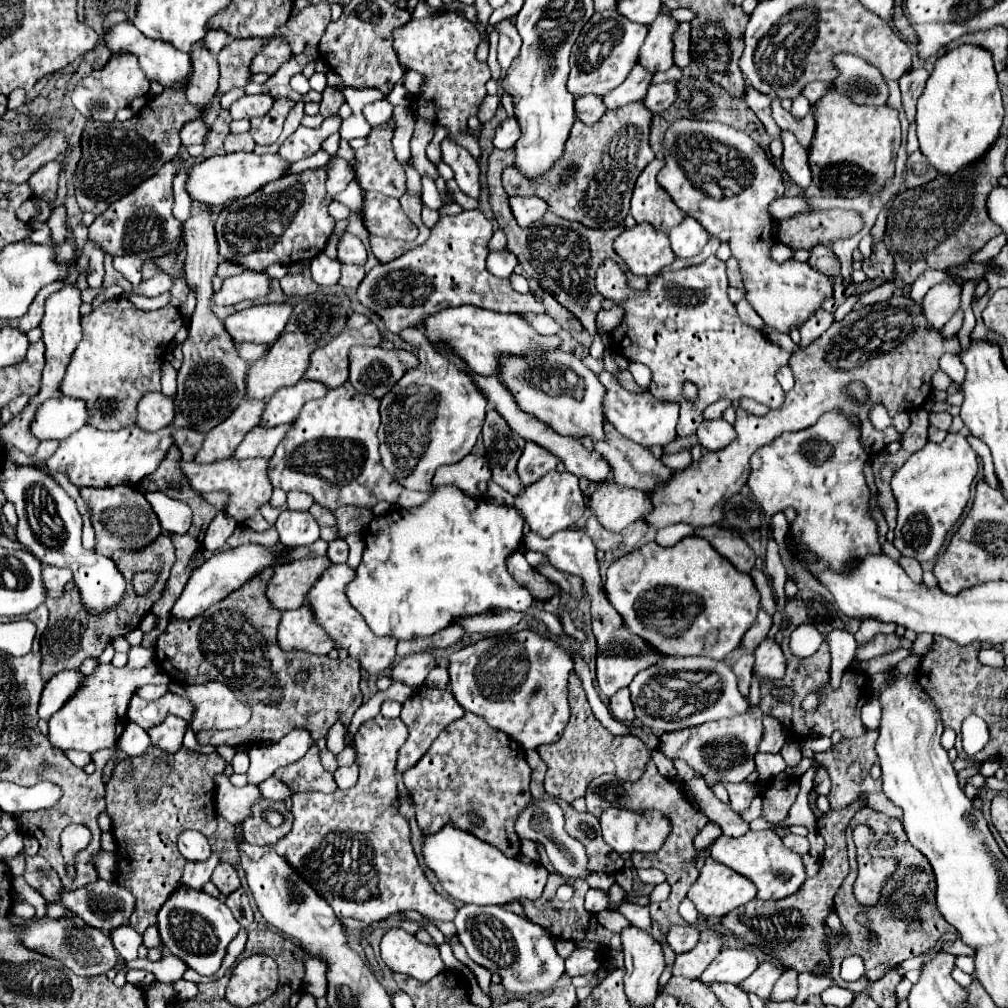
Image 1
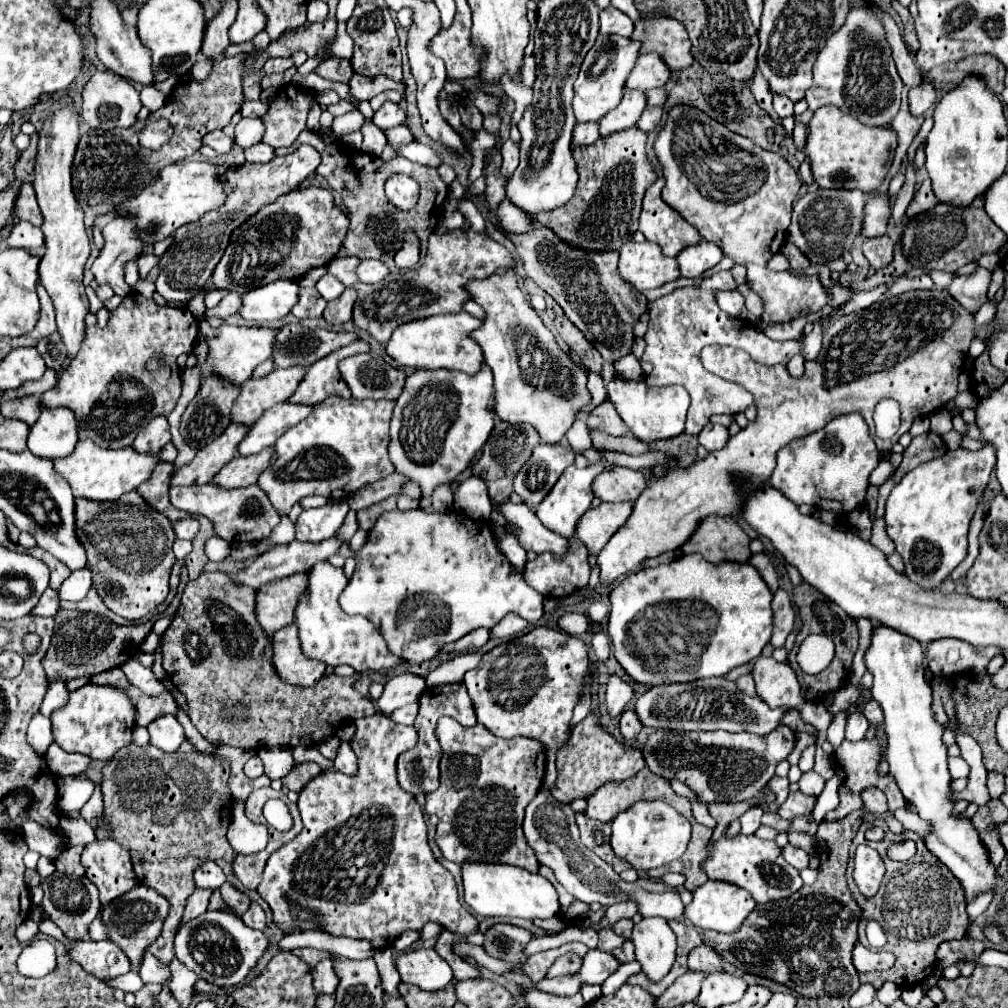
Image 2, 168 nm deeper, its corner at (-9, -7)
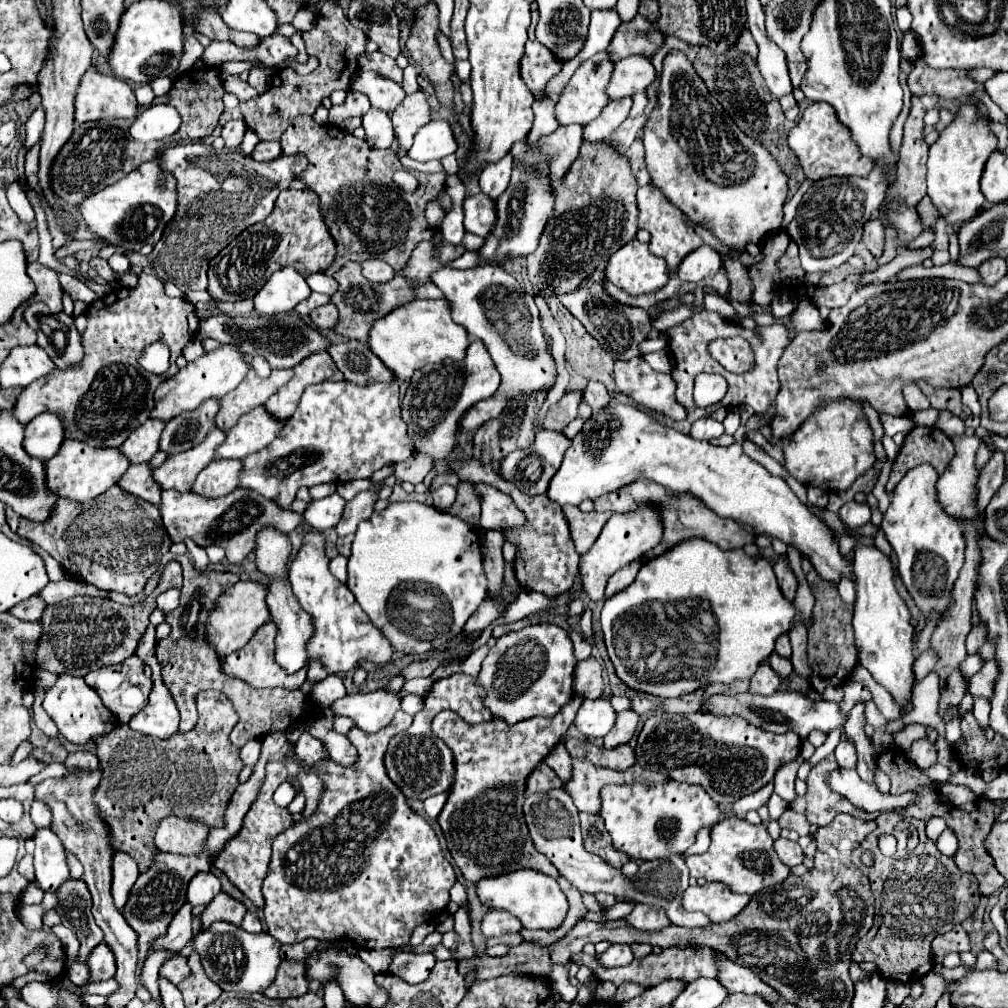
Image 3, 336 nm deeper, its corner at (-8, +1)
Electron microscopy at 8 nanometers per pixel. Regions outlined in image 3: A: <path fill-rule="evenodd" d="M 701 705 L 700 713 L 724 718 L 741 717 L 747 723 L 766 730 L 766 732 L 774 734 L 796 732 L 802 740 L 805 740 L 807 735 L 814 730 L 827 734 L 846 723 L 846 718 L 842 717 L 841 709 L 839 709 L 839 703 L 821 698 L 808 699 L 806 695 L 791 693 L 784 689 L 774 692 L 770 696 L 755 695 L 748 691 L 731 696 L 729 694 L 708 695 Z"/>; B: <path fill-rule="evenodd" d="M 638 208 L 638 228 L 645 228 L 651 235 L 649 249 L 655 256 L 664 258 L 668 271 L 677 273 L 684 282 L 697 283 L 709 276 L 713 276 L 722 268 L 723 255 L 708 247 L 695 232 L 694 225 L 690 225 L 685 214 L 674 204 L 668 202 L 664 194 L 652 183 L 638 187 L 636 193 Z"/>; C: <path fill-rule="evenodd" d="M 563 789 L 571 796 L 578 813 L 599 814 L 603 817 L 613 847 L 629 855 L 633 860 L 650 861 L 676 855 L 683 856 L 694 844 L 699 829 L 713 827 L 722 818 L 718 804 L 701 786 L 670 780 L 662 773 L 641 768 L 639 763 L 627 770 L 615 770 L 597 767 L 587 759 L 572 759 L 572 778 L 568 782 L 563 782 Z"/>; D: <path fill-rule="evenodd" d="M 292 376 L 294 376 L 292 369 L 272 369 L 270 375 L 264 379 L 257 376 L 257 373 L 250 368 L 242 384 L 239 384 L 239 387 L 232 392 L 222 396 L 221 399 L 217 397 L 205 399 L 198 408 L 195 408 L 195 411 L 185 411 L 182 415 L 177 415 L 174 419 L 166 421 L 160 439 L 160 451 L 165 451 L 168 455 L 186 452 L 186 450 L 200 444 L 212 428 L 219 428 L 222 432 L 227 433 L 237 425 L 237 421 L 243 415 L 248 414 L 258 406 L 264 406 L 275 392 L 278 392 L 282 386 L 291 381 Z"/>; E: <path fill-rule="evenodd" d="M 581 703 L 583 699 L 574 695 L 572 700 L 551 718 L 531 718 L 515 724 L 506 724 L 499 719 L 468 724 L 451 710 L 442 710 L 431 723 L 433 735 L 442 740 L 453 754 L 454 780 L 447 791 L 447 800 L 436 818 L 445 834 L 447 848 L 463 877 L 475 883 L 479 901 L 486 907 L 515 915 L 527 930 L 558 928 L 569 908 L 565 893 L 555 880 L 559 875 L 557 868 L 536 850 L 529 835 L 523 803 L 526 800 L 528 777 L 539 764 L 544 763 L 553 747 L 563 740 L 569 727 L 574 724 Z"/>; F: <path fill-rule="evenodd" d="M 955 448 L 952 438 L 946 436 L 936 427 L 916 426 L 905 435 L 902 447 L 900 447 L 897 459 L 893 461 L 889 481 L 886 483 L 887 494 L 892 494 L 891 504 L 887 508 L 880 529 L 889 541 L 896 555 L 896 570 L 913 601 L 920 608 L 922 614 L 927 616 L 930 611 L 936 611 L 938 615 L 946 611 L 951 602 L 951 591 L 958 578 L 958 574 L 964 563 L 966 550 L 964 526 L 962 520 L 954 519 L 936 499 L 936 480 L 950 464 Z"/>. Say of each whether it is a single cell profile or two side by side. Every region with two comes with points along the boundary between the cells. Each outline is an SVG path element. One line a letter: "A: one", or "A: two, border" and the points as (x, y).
A: one
B: two, border (704, 243), (691, 251), (678, 264), (676, 272)
C: two, border (668, 781), (607, 784), (599, 792), (599, 813)
D: two, border (220, 399), (218, 411), (214, 417), (216, 427)
E: two, border (555, 878), (531, 867), (523, 867), (487, 875), (475, 883)
F: two, border (939, 475), (928, 462), (920, 463), (905, 473), (896, 484), (892, 493)

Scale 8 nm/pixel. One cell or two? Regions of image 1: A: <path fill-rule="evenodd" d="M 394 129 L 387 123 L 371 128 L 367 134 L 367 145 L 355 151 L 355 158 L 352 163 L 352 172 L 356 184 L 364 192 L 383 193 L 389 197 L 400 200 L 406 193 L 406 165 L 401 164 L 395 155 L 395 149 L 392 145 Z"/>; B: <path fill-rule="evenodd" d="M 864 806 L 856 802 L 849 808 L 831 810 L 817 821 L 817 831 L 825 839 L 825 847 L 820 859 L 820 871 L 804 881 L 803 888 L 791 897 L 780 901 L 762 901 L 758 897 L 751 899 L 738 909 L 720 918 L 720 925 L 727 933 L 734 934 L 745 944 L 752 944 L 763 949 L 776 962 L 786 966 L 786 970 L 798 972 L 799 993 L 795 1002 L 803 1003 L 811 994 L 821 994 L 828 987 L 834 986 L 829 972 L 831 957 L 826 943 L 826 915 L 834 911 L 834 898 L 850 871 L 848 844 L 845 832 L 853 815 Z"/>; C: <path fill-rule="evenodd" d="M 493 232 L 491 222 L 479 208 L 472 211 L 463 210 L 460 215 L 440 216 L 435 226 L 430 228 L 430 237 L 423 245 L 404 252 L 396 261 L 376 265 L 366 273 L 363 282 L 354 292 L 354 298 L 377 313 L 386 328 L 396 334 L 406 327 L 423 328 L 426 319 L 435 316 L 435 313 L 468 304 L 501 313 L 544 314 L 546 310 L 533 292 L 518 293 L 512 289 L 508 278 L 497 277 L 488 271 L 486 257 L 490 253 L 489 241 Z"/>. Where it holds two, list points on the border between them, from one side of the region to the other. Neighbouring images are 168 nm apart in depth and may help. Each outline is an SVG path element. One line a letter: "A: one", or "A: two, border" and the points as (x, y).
A: one
B: two, border (828, 970), (826, 969), (819, 973), (804, 971), (798, 974)
C: one

